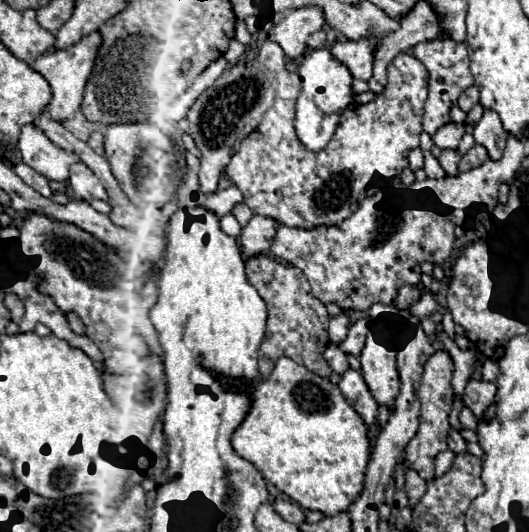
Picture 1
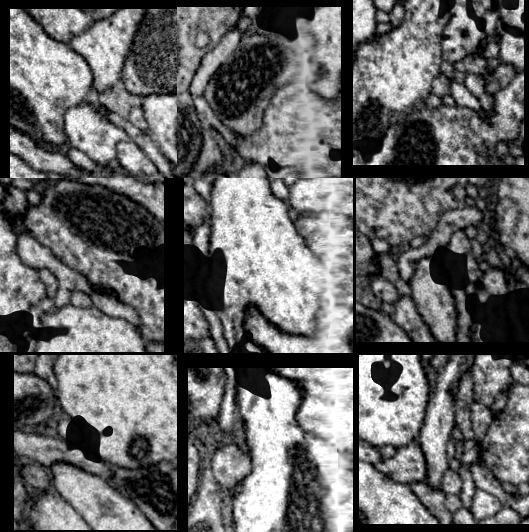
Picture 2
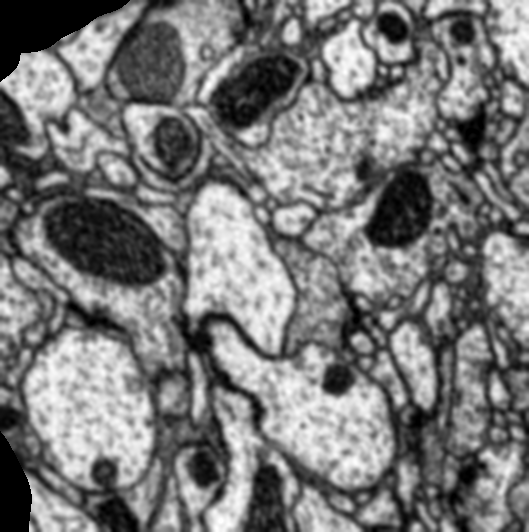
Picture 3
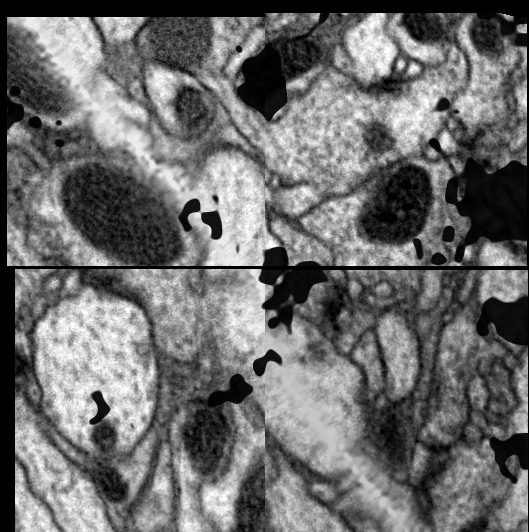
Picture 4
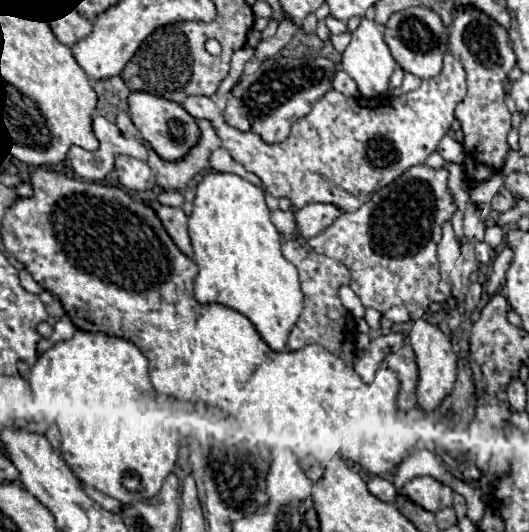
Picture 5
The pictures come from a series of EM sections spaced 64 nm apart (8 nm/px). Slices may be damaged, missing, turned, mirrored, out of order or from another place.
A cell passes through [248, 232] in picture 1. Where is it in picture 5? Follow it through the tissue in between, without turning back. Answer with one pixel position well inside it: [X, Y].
[316, 217]

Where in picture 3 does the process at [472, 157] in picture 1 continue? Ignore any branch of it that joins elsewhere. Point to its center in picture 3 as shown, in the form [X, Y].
[508, 128]

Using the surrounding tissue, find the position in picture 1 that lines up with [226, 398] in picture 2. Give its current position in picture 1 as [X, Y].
[160, 412]

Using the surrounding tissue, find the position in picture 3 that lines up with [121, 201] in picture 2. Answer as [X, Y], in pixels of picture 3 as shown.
[121, 222]

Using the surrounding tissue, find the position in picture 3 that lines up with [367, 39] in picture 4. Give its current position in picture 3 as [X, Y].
[346, 50]

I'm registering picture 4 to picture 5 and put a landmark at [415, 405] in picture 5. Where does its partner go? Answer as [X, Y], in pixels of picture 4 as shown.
[376, 400]

